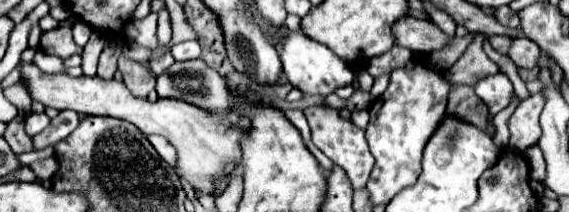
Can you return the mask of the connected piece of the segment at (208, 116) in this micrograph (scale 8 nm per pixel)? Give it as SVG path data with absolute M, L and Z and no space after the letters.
M22 62L22 78L26 80L28 84L28 90L30 90L30 96L32 100L38 100L42 102L44 106L52 106L52 108L58 108L58 110L74 110L78 112L80 116L112 116L112 118L120 118L120 120L126 120L130 124L134 124L136 128L140 128L142 134L160 134L164 136L178 152L178 158L176 158L176 164L178 164L178 170L180 170L180 176L196 190L204 192L204 194L210 194L214 196L216 192L216 184L214 180L218 176L226 176L222 174L224 166L226 164L240 164L242 160L242 148L240 148L240 140L248 134L248 130L252 128L250 126L250 118L248 116L242 116L238 114L236 110L204 110L204 108L198 108L194 104L188 104L184 100L174 100L174 98L158 98L156 102L150 102L148 98L138 98L134 96L124 82L118 82L118 80L104 80L100 76L80 76L80 78L72 78L68 74L44 74L42 70L38 70L36 64L26 64Z

